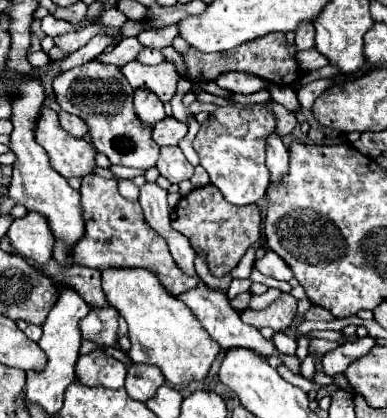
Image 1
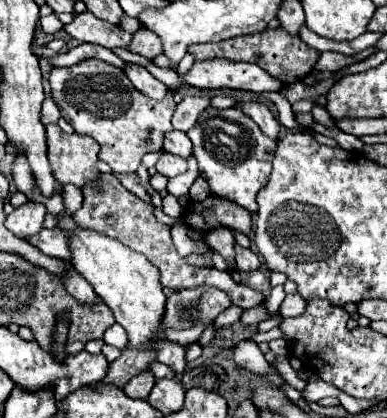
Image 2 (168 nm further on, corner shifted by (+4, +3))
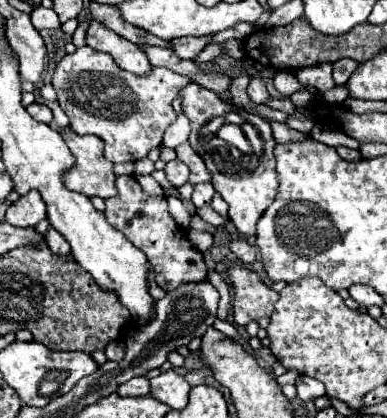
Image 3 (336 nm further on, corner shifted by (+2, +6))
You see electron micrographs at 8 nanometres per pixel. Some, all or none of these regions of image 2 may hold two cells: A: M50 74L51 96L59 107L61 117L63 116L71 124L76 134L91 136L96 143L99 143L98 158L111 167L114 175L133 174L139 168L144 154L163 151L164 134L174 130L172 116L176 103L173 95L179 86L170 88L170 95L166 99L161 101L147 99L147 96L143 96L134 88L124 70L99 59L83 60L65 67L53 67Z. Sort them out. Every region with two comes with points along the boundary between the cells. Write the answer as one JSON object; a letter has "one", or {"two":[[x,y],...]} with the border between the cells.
{"A":"one"}

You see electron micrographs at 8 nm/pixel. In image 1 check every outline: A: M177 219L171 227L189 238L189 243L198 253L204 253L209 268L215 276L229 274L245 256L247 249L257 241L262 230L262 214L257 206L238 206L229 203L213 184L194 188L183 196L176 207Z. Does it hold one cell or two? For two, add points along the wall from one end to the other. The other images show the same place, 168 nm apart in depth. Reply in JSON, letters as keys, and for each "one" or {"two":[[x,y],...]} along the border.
{"A":"one"}

